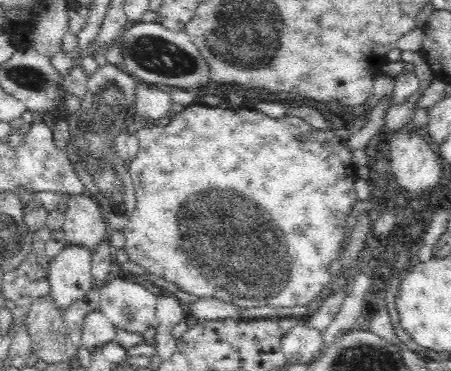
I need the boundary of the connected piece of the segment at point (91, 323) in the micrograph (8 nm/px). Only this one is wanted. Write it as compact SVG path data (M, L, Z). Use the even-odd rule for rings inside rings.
M89 311L84 316L81 346L94 352L114 339L117 327L100 311Z

